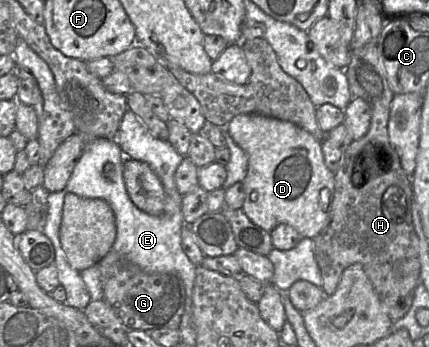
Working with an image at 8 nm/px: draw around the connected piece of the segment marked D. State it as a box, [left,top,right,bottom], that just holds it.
[227,114,335,239]

